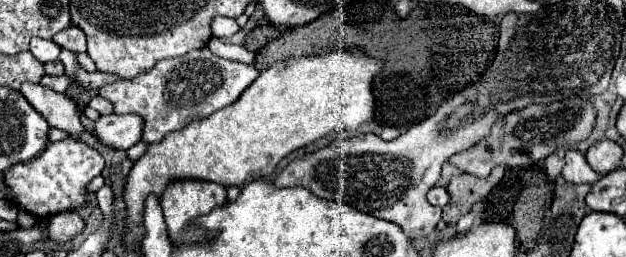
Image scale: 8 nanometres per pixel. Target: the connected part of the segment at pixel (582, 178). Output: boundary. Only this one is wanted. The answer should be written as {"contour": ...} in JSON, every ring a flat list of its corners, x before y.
{"contour":[[568,150,564,160,566,160,566,166,562,170,562,176,564,176,566,182,572,182,572,184,594,184,594,182,600,180,600,174,596,174,588,166,586,158,580,152]]}

